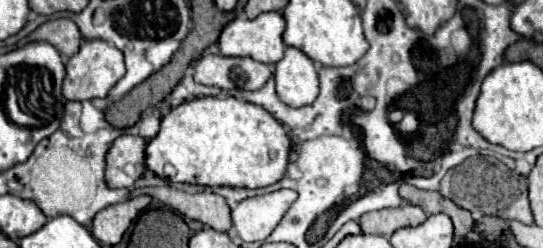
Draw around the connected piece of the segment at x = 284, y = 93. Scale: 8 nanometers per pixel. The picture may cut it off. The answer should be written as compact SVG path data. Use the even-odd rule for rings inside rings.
M286 48L284 58L276 64L274 80L278 98L292 108L312 104L318 96L318 74L314 62L298 48Z

